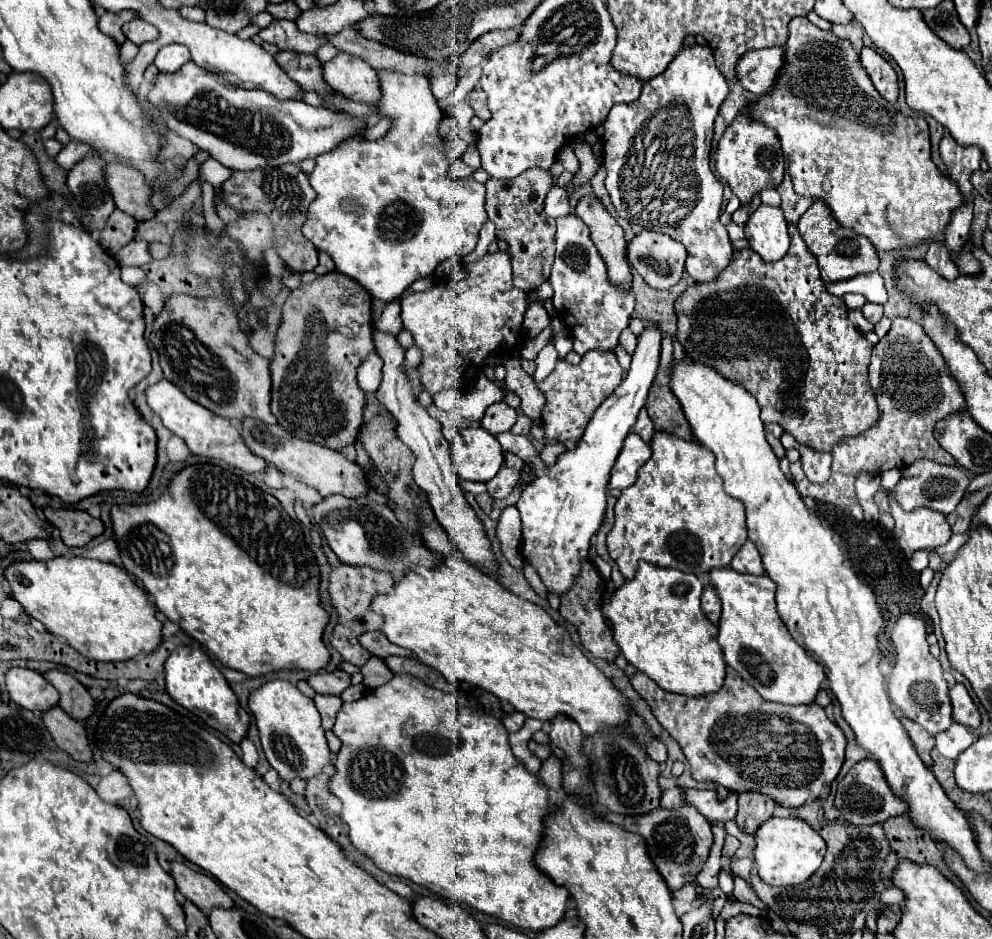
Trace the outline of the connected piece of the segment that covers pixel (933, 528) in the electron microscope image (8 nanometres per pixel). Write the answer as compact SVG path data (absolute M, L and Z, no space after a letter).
M888 494L888 504L890 514L896 520L894 540L906 556L912 556L916 550L934 550L950 540L952 530L944 514L928 508L904 512L892 494Z

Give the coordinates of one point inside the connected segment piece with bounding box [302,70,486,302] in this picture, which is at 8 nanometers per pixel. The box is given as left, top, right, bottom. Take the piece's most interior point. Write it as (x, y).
(387, 213)

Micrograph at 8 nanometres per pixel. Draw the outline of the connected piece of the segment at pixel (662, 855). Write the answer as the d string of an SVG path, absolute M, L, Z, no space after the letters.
M688 804L682 806L680 810L656 808L656 812L648 812L644 816L620 816L614 812L606 812L606 814L602 814L602 818L612 824L618 824L624 830L644 836L648 854L672 892L682 888L686 882L696 880L696 874L700 872L702 864L706 862L710 846L714 842L712 824L694 806L688 806Z

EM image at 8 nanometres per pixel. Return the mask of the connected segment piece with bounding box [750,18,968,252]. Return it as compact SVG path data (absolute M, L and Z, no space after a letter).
M794 18L790 22L790 38L786 42L786 66L776 82L776 86L772 88L772 94L768 96L762 96L758 100L758 104L752 106L750 110L752 118L760 120L764 124L768 124L770 128L774 128L778 132L778 138L782 142L782 150L784 150L784 156L788 158L790 166L788 166L788 172L792 176L792 184L794 184L794 190L802 196L812 196L814 200L824 200L828 204L828 208L834 212L836 220L844 226L844 228L852 228L856 230L858 234L866 236L874 246L876 250L904 250L904 248L914 248L914 246L920 246L924 242L942 242L944 244L944 228L948 226L950 222L950 216L956 208L964 206L968 200L964 198L964 194L960 192L958 184L954 180L950 180L948 176L944 176L938 166L932 162L930 158L930 134L928 134L928 124L924 118L908 118L900 112L894 112L892 104L888 104L888 100L884 100L878 90L874 88L872 80L868 78L866 70L860 66L858 62L858 54L854 52L854 48L850 46L850 42L846 40L840 40L838 36L834 34L828 34L828 32L822 32L820 28L816 28L808 18Z

